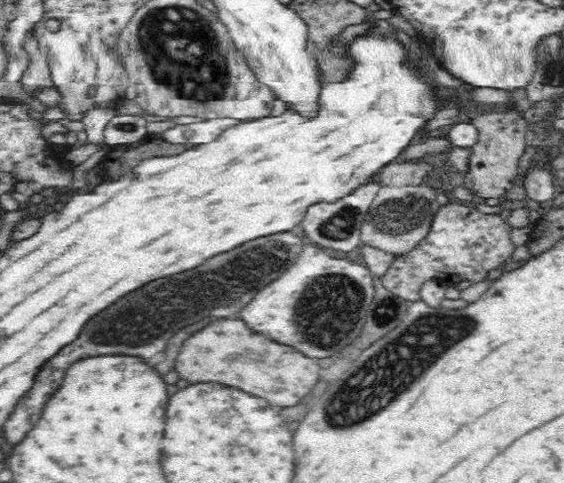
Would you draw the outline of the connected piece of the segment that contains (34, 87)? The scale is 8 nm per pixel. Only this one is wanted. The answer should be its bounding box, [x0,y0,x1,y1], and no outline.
[22,33,54,92]

